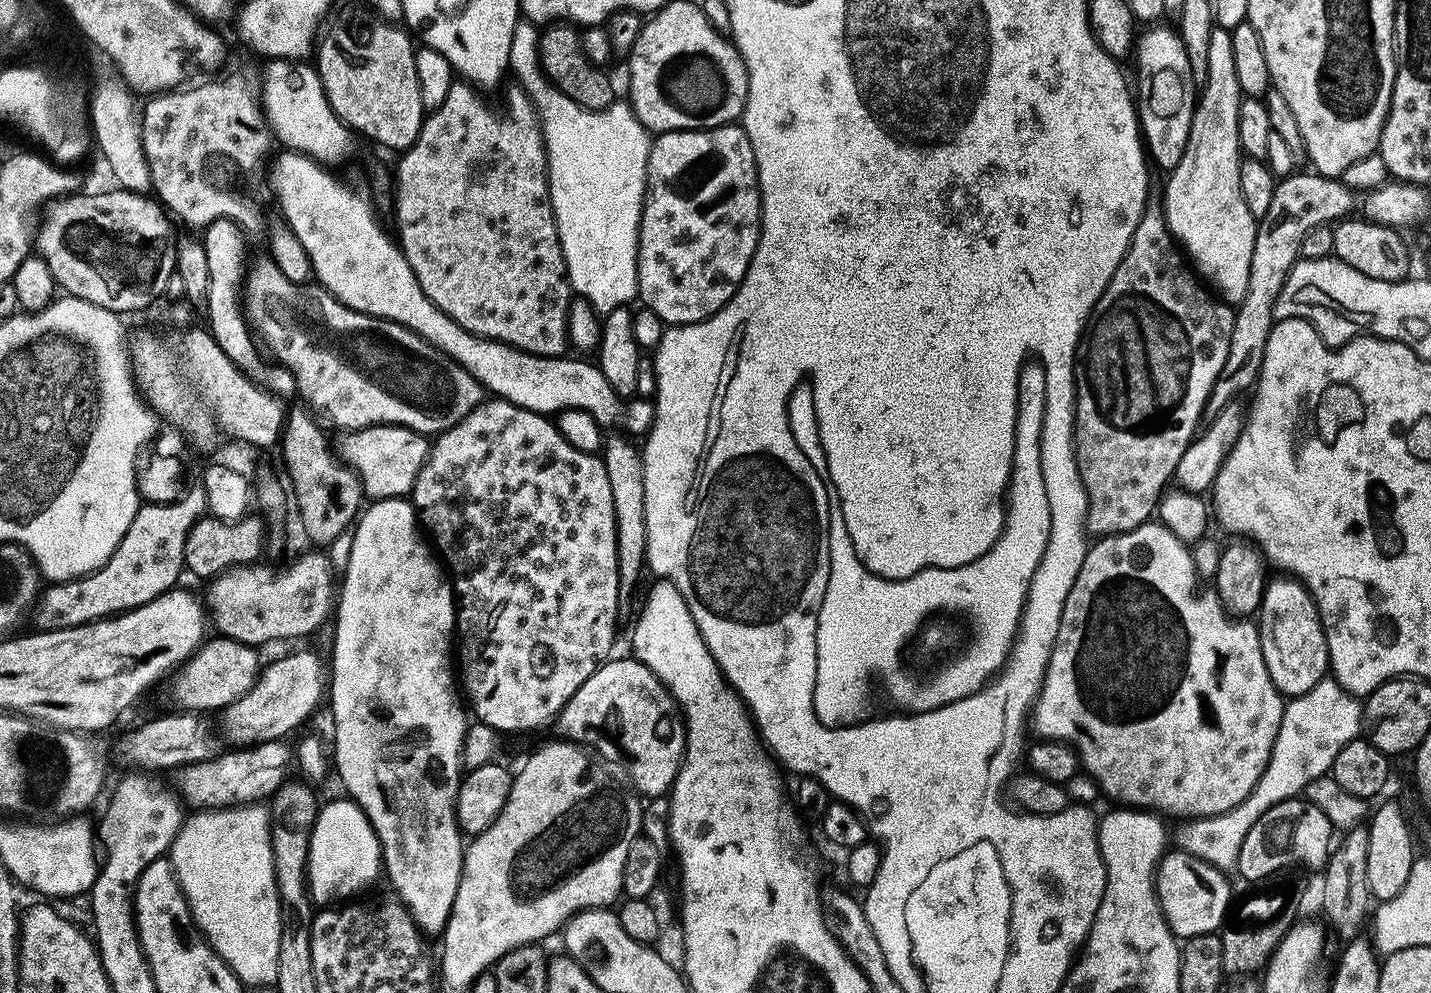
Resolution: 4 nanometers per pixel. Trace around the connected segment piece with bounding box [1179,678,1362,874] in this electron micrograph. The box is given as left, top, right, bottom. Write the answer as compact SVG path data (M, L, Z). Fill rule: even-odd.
M1325 678L1314 686L1314 690L1291 697L1284 705L1282 726L1270 762L1254 790L1250 790L1248 797L1238 802L1238 806L1222 814L1189 819L1185 823L1188 825L1180 832L1179 847L1191 856L1202 858L1202 862L1210 862L1210 866L1221 872L1231 873L1238 862L1242 841L1246 834L1250 834L1250 826L1254 826L1270 806L1299 797L1305 786L1331 769L1334 758L1338 758L1338 750L1361 735L1362 704L1352 696L1355 695L1349 689L1341 688L1335 679Z

